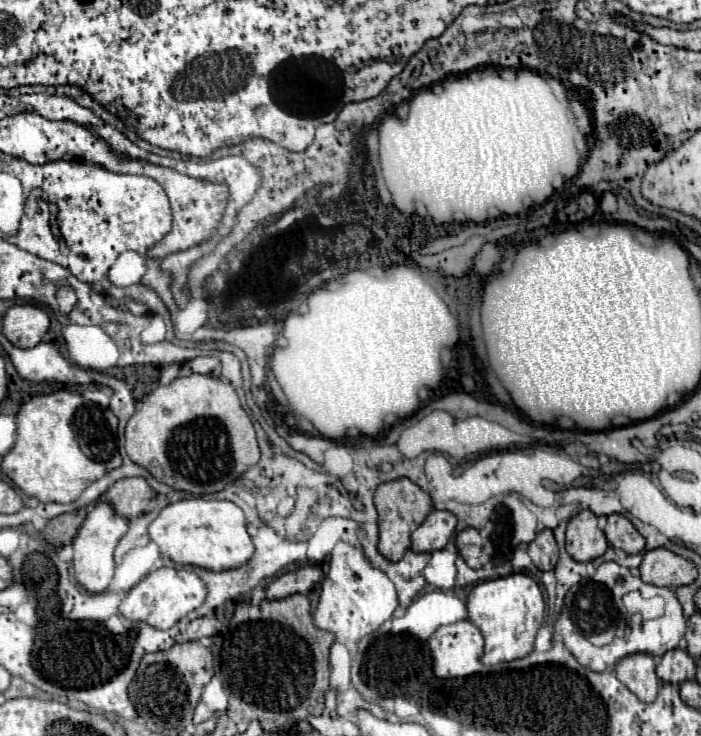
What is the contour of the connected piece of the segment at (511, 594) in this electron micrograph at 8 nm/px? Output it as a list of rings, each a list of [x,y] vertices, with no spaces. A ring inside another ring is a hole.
[[[512,573],[508,577],[478,583],[466,599],[466,609],[468,621],[474,623],[484,637],[484,653],[480,657],[484,665],[516,661],[532,653],[536,631],[544,623],[544,597],[530,575]]]

